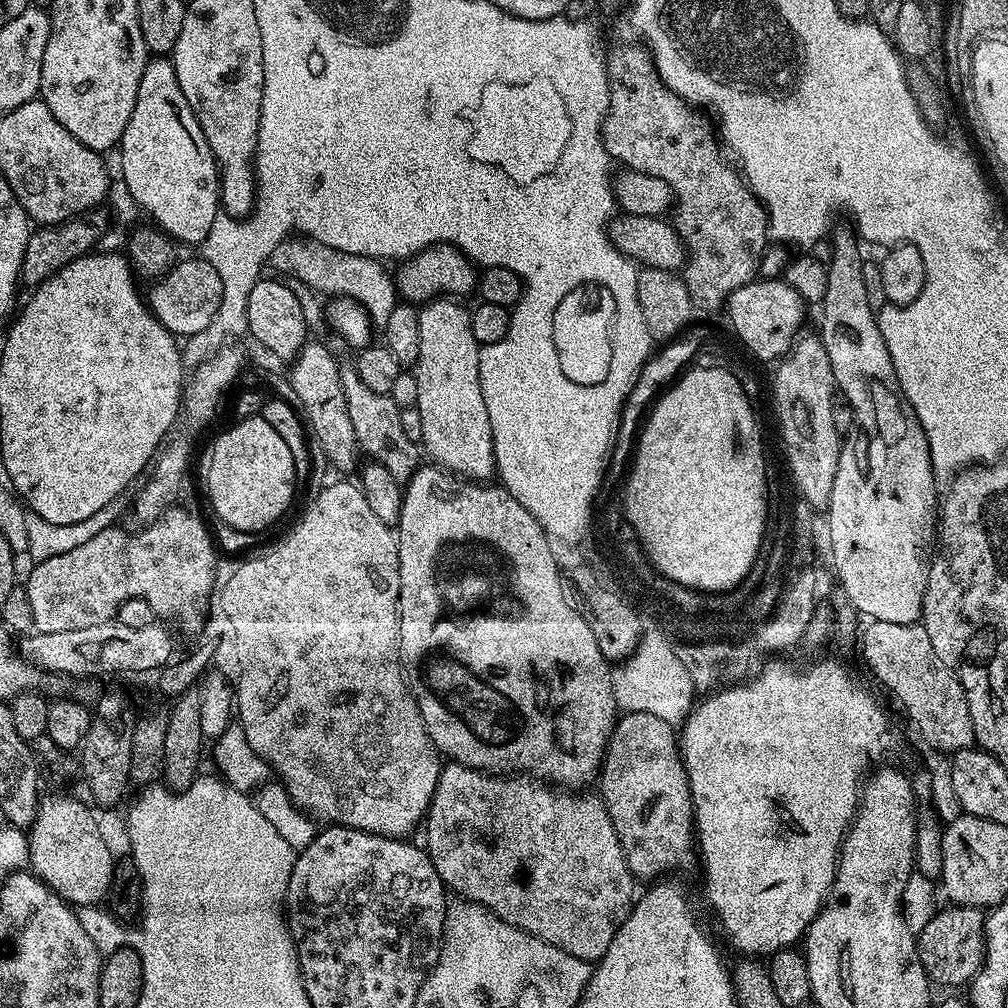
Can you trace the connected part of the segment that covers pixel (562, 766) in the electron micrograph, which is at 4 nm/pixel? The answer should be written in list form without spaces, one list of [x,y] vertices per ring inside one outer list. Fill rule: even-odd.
[[[421,466],[416,469],[416,473],[410,477],[403,485],[402,491],[402,510],[400,511],[400,522],[398,525],[398,570],[400,571],[400,597],[396,603],[396,610],[400,614],[400,667],[404,673],[404,681],[408,683],[408,691],[416,700],[418,710],[422,714],[422,722],[426,726],[426,730],[432,739],[432,745],[436,747],[441,757],[447,758],[449,761],[463,764],[466,768],[478,768],[481,770],[503,770],[508,774],[531,774],[535,779],[551,782],[556,786],[567,786],[569,789],[576,790],[581,786],[588,784],[597,779],[598,773],[604,762],[604,749],[608,746],[608,739],[612,737],[612,727],[618,719],[618,709],[616,707],[616,699],[612,693],[612,673],[610,671],[610,661],[602,654],[602,650],[598,650],[598,642],[594,638],[590,626],[585,622],[583,615],[574,607],[573,601],[564,597],[564,588],[566,592],[566,584],[562,579],[562,568],[556,565],[556,556],[552,553],[553,545],[550,543],[549,537],[546,535],[544,527],[534,518],[534,514],[530,514],[530,510],[526,510],[526,506],[522,506],[522,502],[518,502],[518,498],[514,498],[499,483],[496,482],[477,482],[474,480],[465,480],[463,476],[457,476],[455,472],[449,472],[446,468],[439,466]]]

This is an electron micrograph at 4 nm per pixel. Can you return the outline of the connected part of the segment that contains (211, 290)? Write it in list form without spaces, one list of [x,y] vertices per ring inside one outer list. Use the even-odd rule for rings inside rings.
[[[202,256],[190,260],[181,259],[164,277],[159,277],[147,295],[149,311],[168,332],[180,338],[201,333],[213,321],[222,300],[222,280],[214,266]]]

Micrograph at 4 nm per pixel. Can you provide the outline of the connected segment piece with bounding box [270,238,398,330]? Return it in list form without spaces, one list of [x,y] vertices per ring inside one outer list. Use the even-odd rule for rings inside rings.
[[[289,238],[283,241],[281,246],[275,247],[270,257],[270,264],[273,264],[280,272],[289,272],[300,284],[313,288],[316,292],[326,292],[326,296],[335,298],[345,296],[354,302],[361,304],[366,314],[371,318],[377,329],[383,330],[394,306],[398,303],[396,282],[391,271],[387,272],[385,265],[372,256],[359,256],[358,254],[346,254],[342,250],[334,250],[330,246],[322,246],[322,242],[307,238]]]

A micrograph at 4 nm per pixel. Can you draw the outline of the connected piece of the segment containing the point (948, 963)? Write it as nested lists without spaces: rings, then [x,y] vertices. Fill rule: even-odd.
[[[965,904],[947,906],[933,911],[930,922],[916,936],[920,964],[929,981],[936,984],[967,985],[984,966],[984,924],[986,916],[981,909]]]

